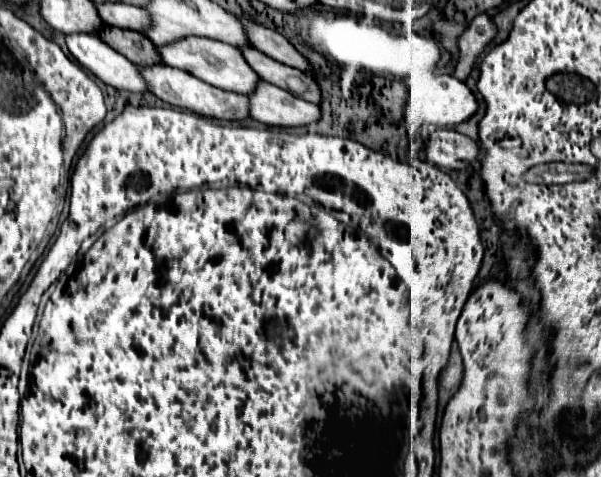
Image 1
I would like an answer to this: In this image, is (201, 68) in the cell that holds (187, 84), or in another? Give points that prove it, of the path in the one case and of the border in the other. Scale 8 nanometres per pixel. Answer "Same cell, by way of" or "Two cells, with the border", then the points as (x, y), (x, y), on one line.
Two cells, with the border (163, 64), (187, 71), (187, 73), (194, 75), (197, 79), (209, 85), (213, 85), (213, 87), (248, 96)

